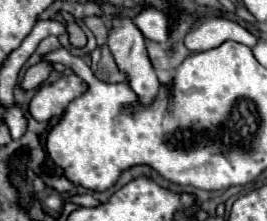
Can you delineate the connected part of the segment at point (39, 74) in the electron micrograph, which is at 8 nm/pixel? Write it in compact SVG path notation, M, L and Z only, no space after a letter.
M41 60L37 64L33 64L27 72L25 72L25 78L23 78L23 88L37 88L39 84L43 84L49 74L53 70L53 64L49 64L47 60Z

